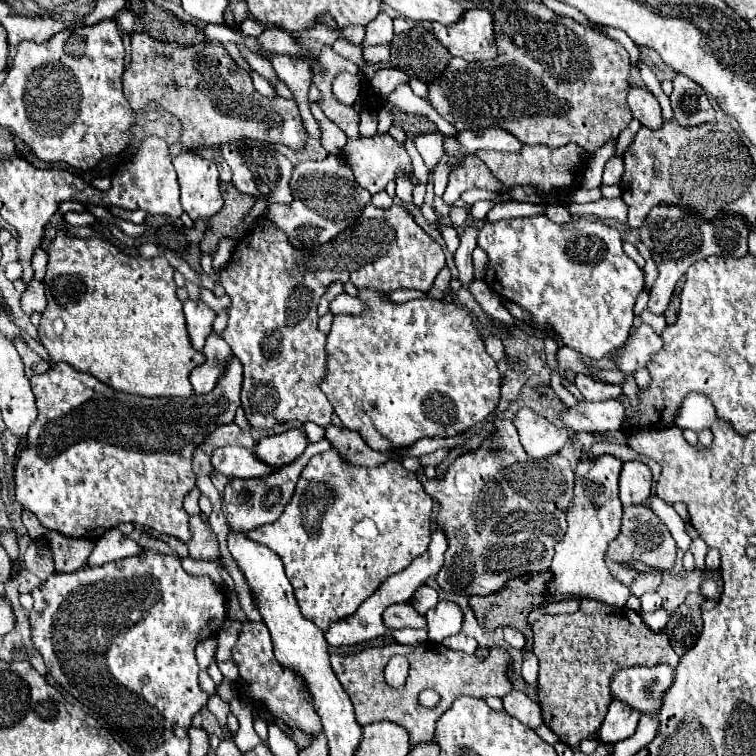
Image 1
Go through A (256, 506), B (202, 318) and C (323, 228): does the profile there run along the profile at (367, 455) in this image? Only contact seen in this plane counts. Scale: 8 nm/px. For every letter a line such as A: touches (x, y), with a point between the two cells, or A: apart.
A: touches (328, 441)
B: apart
C: apart

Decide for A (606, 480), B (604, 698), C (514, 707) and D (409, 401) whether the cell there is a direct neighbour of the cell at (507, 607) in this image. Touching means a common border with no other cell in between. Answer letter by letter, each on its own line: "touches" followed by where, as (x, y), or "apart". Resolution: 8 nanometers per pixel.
A: touches (545, 586)
B: touches (532, 639)
C: apart
D: apart

